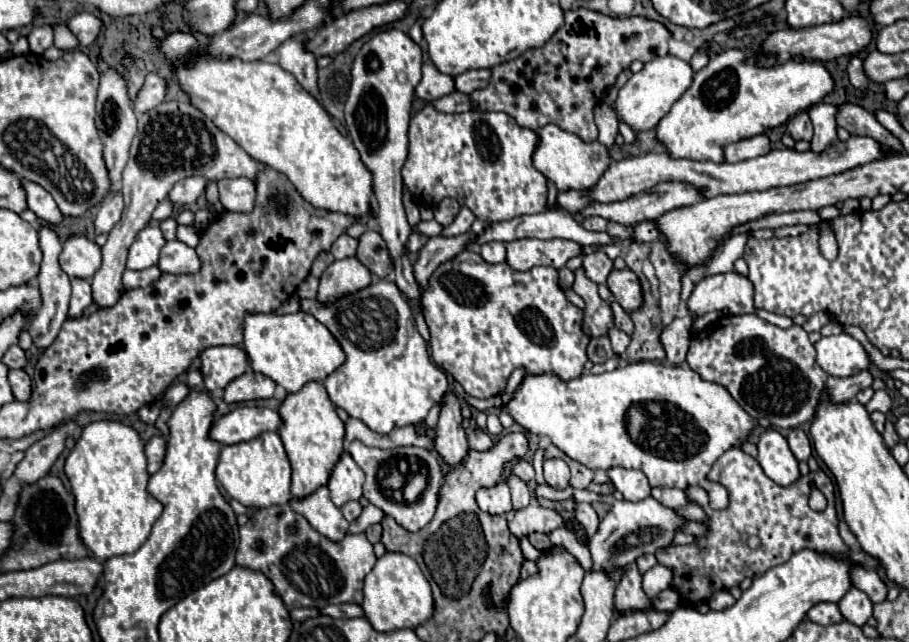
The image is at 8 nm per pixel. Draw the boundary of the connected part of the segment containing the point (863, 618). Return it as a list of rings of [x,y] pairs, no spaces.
[[[851,588],[845,594],[845,600],[839,600],[837,606],[841,608],[841,614],[857,626],[863,626],[873,616],[873,602],[865,592],[857,588]]]

